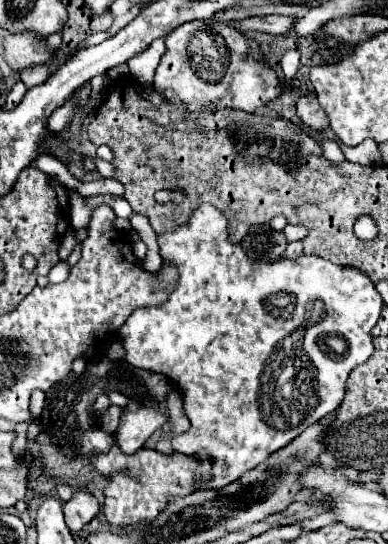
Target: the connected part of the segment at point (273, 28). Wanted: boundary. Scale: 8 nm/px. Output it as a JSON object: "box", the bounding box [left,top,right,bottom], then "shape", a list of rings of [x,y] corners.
{"box":[232,16,296,34],"shape":[[[266,16],[266,18],[248,18],[242,22],[232,22],[234,28],[240,32],[268,32],[268,34],[288,34],[292,30],[292,24],[296,22],[296,16]]]}

